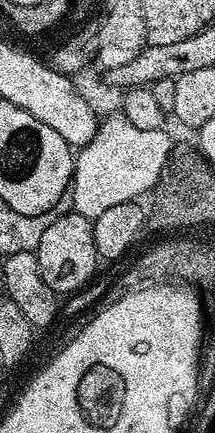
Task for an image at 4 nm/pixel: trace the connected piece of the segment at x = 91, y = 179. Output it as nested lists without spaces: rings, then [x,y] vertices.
[[[116,113],[105,120],[103,118],[97,126],[94,139],[81,146],[74,159],[70,186],[73,212],[92,221],[102,210],[137,200],[146,191],[151,192],[174,148],[174,141],[167,133],[164,129],[139,130],[122,113]]]

